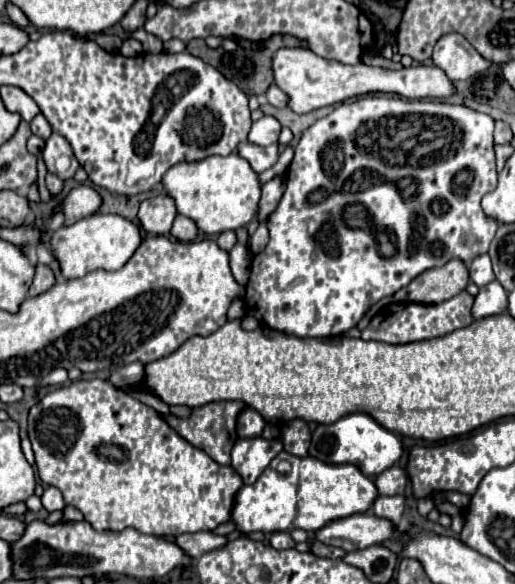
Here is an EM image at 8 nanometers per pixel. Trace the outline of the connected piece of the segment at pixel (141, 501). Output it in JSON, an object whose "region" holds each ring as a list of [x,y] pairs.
{"region":[[[104,379],[74,381],[68,387],[46,393],[30,407],[28,437],[36,455],[40,479],[46,485],[58,487],[66,505],[80,509],[96,531],[122,531],[134,527],[140,533],[158,537],[212,531],[220,523],[230,521],[232,499],[242,487],[242,479],[232,467],[220,467],[204,455],[204,451],[180,439],[152,407],[144,407],[144,403],[124,395],[124,391],[112,387]]]}

